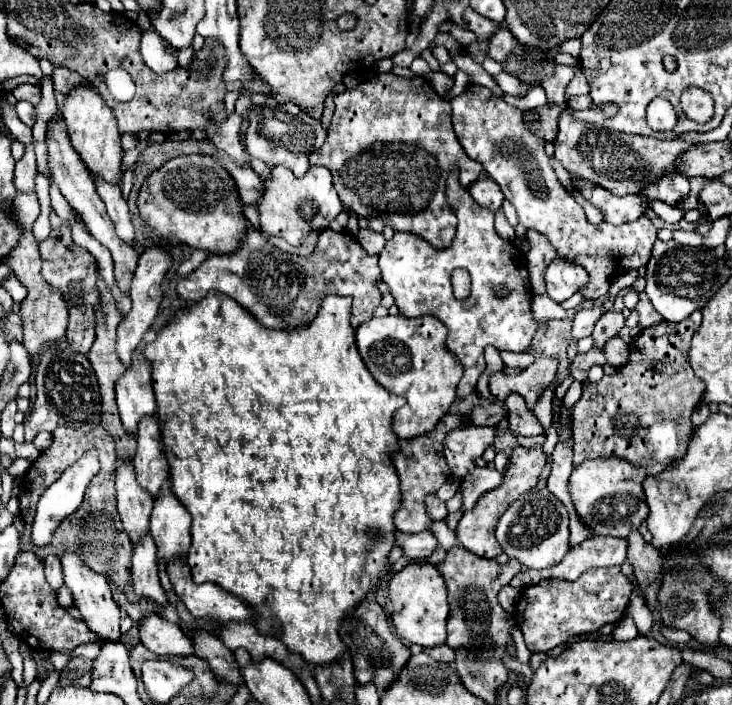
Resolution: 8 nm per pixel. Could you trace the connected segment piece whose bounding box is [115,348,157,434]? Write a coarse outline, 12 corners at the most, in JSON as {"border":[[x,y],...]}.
{"border":[[143,352],[115,384],[121,422],[137,432],[155,414],[151,366]]}

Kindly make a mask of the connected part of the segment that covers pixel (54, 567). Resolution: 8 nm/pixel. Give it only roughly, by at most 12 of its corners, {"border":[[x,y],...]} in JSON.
{"border":[[57,556],[45,558],[45,576],[53,590],[63,584]]}

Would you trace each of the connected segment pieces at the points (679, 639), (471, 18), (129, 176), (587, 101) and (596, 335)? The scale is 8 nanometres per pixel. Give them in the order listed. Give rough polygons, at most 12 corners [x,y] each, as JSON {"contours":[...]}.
{"contours":[[[665,630],[661,634],[671,644],[687,644],[691,636],[685,630]],[[465,10],[463,20],[477,34],[477,42],[487,40],[501,24],[483,18],[481,14]],[[136,167],[123,175],[121,189],[126,200],[133,187]],[[589,94],[573,96],[569,100],[571,110],[587,110],[593,106]],[[609,310],[597,320],[591,334],[603,346],[623,328],[623,314]]]}

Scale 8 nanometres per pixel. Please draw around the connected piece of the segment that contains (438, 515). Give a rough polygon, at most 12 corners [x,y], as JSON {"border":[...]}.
{"border":[[437,496],[427,498],[427,512],[435,520],[449,514],[445,502]]}

